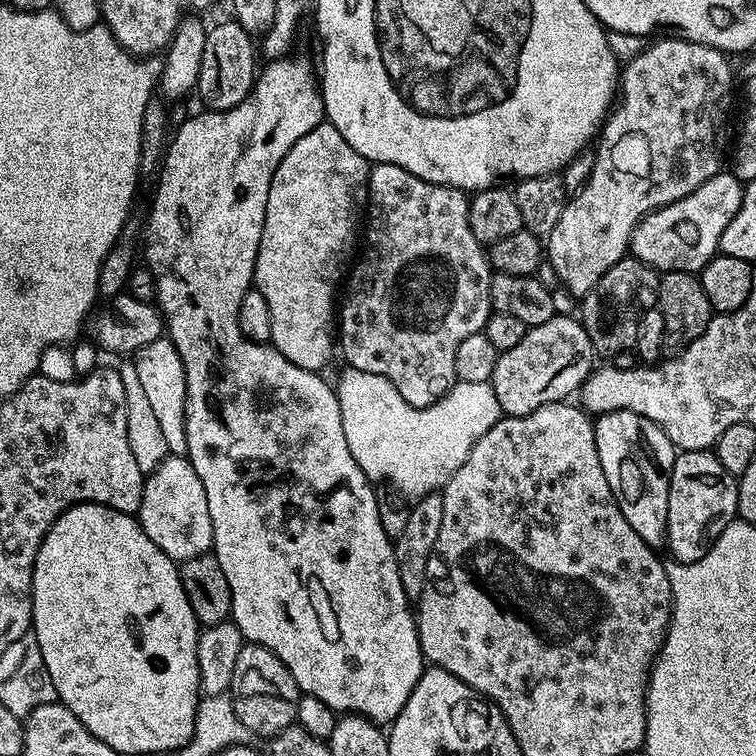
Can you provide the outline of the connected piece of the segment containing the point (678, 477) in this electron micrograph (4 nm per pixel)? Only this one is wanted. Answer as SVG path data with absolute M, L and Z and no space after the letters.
M715 451L680 452L672 467L672 485L670 486L670 510L666 522L666 548L672 551L671 559L678 564L698 562L702 554L706 554L708 545L726 530L726 526L737 519L736 507L742 500L742 493L736 488L736 477L724 469L718 462Z

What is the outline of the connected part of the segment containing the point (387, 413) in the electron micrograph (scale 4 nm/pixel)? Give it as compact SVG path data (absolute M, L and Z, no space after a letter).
M345 367L336 384L339 410L342 412L343 433L359 468L369 481L388 480L395 491L410 500L428 496L443 489L469 456L473 444L482 436L480 432L480 388L488 383L462 383L457 381L438 402L428 407L411 406L395 389L394 384L382 375Z

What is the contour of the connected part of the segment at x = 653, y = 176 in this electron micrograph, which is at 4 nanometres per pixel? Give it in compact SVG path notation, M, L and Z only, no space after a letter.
M656 38L623 65L618 77L618 99L604 121L594 148L594 170L590 170L586 186L565 203L558 226L546 238L547 267L552 267L553 274L570 295L583 298L598 286L598 278L610 266L625 259L632 231L642 216L686 198L725 167L724 147L730 144L728 111L732 108L732 64L728 60L731 59L725 53L709 44Z

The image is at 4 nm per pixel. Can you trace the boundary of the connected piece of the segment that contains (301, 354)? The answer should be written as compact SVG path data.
M325 122L310 130L310 134L302 134L302 138L290 146L286 158L282 158L278 170L274 170L272 175L270 194L266 198L262 242L258 246L254 288L262 294L262 298L266 298L266 306L270 306L272 347L302 370L323 373L332 356L332 348L334 352L338 289L345 275L344 263L353 259L356 227L359 224L361 227L362 205L368 195L369 171L370 161L358 154L358 150L354 150L354 146L338 134L335 126Z

